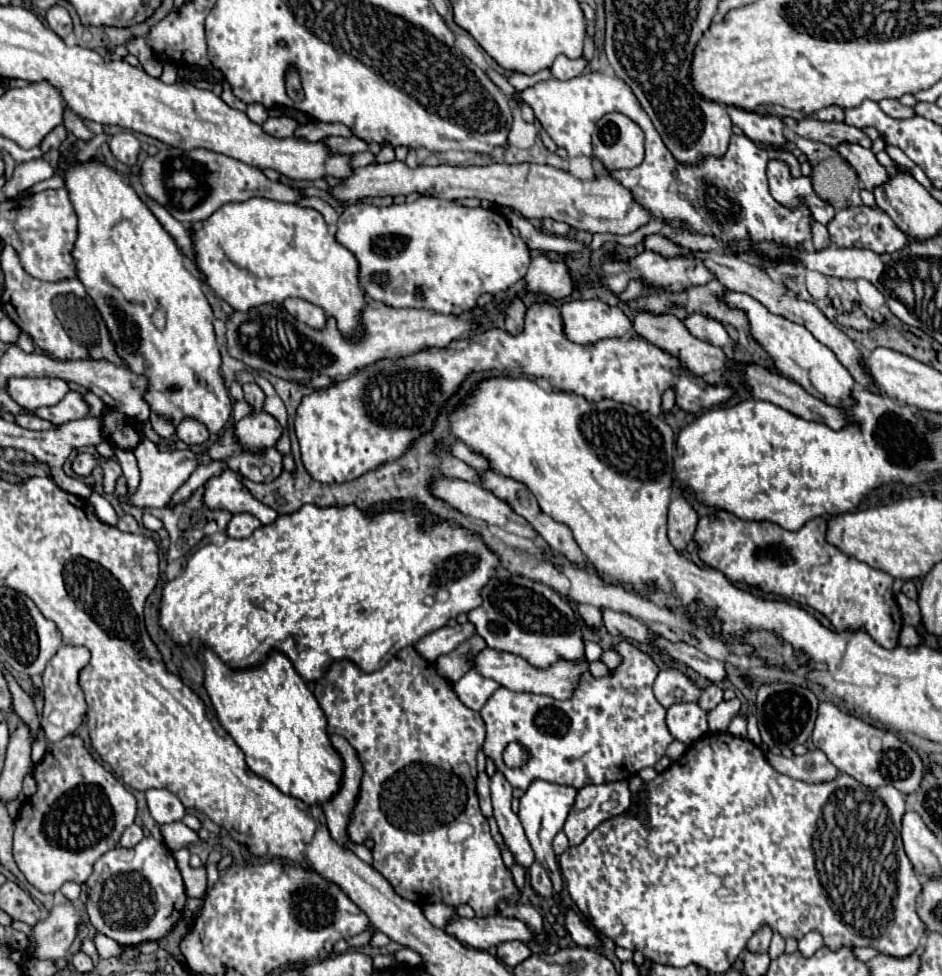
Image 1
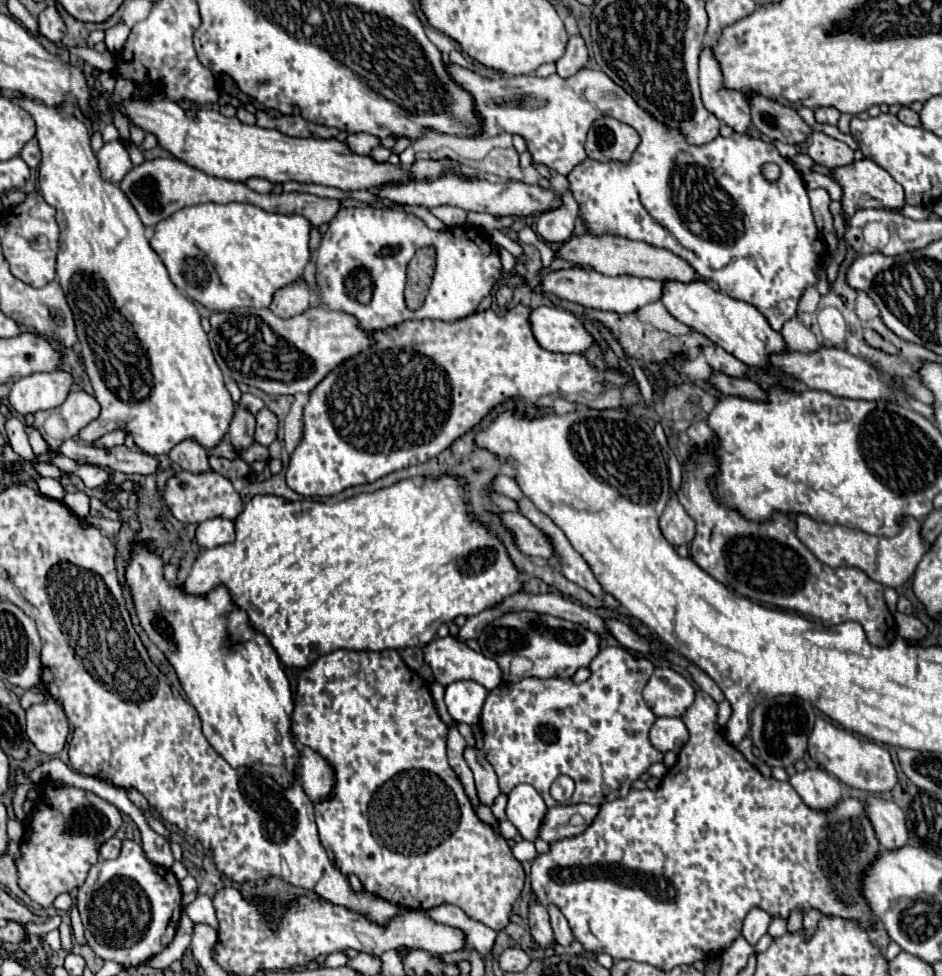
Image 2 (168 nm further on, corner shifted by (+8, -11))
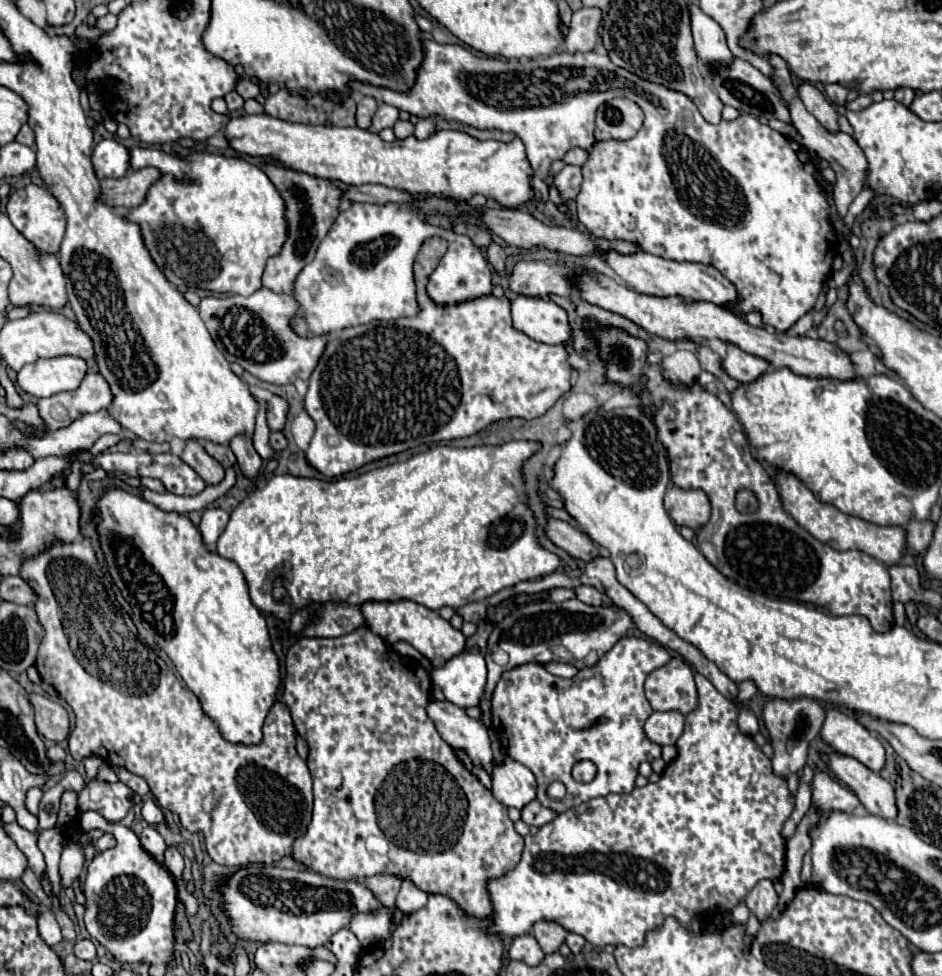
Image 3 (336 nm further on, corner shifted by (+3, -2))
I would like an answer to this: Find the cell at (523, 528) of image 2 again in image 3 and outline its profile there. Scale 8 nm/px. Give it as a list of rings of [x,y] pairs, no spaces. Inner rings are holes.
[[[549,519],[547,523],[547,537],[559,545],[561,549],[565,549],[569,555],[581,559],[581,561],[593,561],[595,557],[601,555],[601,549],[595,545],[593,541],[575,525],[567,523],[567,521],[559,521],[559,519]]]

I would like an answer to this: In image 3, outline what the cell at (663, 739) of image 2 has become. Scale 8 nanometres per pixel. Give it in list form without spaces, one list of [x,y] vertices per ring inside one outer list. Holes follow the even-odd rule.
[[[653,711],[643,725],[645,735],[657,745],[675,745],[683,731],[685,717],[679,711]]]

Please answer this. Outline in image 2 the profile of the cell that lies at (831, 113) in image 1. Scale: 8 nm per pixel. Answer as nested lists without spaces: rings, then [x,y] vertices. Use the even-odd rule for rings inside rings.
[[[816,108],[814,116],[816,116],[816,122],[820,122],[820,124],[836,126],[836,122],[840,118],[840,112],[836,108]]]

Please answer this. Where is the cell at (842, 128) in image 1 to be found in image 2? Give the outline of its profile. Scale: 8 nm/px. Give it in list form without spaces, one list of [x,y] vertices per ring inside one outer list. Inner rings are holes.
[[[752,96],[750,108],[754,128],[758,128],[768,138],[792,146],[802,146],[808,142],[812,128],[800,118],[800,114],[794,108],[782,106],[764,96]]]

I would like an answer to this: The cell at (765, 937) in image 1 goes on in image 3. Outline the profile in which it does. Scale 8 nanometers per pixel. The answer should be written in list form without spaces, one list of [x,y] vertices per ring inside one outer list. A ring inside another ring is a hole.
[[[761,879],[761,883],[757,883],[757,887],[753,887],[749,891],[749,895],[745,897],[747,907],[751,909],[751,913],[757,915],[759,921],[767,919],[773,911],[773,907],[777,905],[777,893],[773,889],[773,881],[769,879]]]

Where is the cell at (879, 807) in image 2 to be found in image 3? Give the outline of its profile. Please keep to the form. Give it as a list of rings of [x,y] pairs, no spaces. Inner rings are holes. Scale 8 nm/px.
[[[819,753],[827,769],[847,785],[863,803],[863,807],[879,817],[895,819],[897,805],[895,805],[895,791],[889,781],[885,781],[879,773],[869,771],[861,761],[843,753]]]

